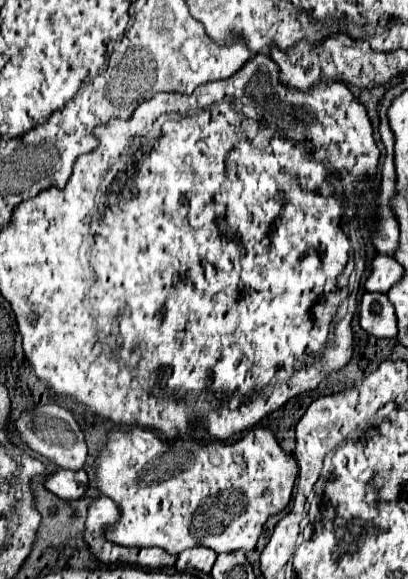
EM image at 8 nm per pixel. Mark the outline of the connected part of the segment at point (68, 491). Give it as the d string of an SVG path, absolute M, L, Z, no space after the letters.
M57 469L55 473L47 475L43 481L45 489L55 493L61 499L73 501L73 497L83 497L87 491L87 473L83 469Z

